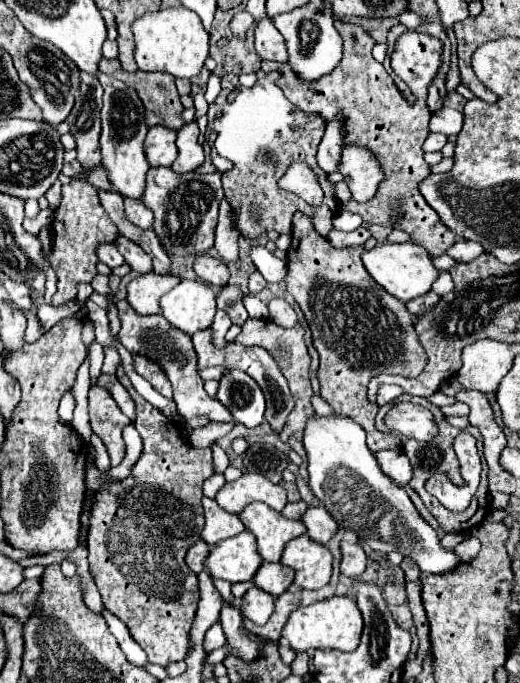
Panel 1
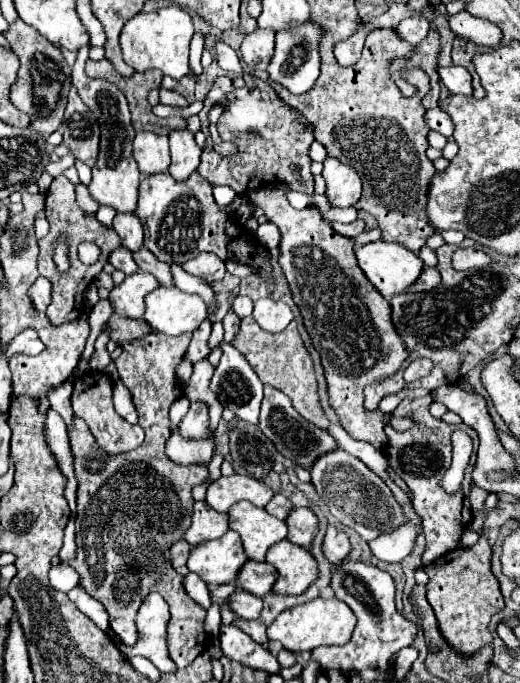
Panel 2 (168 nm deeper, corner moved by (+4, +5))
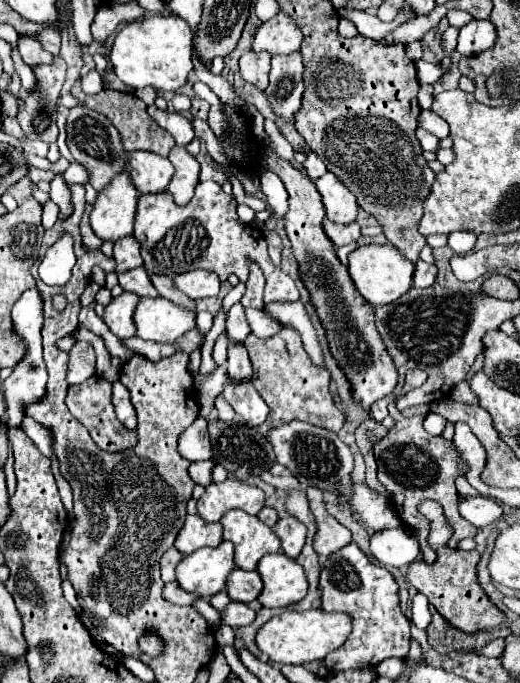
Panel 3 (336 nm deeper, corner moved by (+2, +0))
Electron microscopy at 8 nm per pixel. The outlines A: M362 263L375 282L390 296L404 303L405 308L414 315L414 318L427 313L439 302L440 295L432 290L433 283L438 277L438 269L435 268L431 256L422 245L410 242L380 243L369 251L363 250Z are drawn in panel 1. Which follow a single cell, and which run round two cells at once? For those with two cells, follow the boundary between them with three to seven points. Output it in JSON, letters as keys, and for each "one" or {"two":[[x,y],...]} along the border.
{"A":{"two":[[431,290],[410,298],[404,304]]}}

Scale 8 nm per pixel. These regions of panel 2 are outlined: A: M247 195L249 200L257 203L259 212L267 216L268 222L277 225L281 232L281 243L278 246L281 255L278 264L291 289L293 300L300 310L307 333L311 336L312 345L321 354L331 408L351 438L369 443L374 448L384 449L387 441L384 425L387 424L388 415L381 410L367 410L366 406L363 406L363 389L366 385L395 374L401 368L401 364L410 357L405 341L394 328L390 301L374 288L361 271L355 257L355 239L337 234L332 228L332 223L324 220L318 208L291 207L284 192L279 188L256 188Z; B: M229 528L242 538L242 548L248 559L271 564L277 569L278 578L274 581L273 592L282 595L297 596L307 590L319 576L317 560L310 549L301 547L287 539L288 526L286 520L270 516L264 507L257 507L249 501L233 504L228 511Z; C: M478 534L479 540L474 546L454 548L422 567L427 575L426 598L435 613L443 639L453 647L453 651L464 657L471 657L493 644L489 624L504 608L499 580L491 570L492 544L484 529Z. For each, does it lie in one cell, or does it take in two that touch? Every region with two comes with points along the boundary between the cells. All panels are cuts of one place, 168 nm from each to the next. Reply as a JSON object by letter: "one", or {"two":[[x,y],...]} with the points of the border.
{"A":"one","B":{"two":[[286,538],[281,539],[266,552],[266,560]]},"C":"one"}

